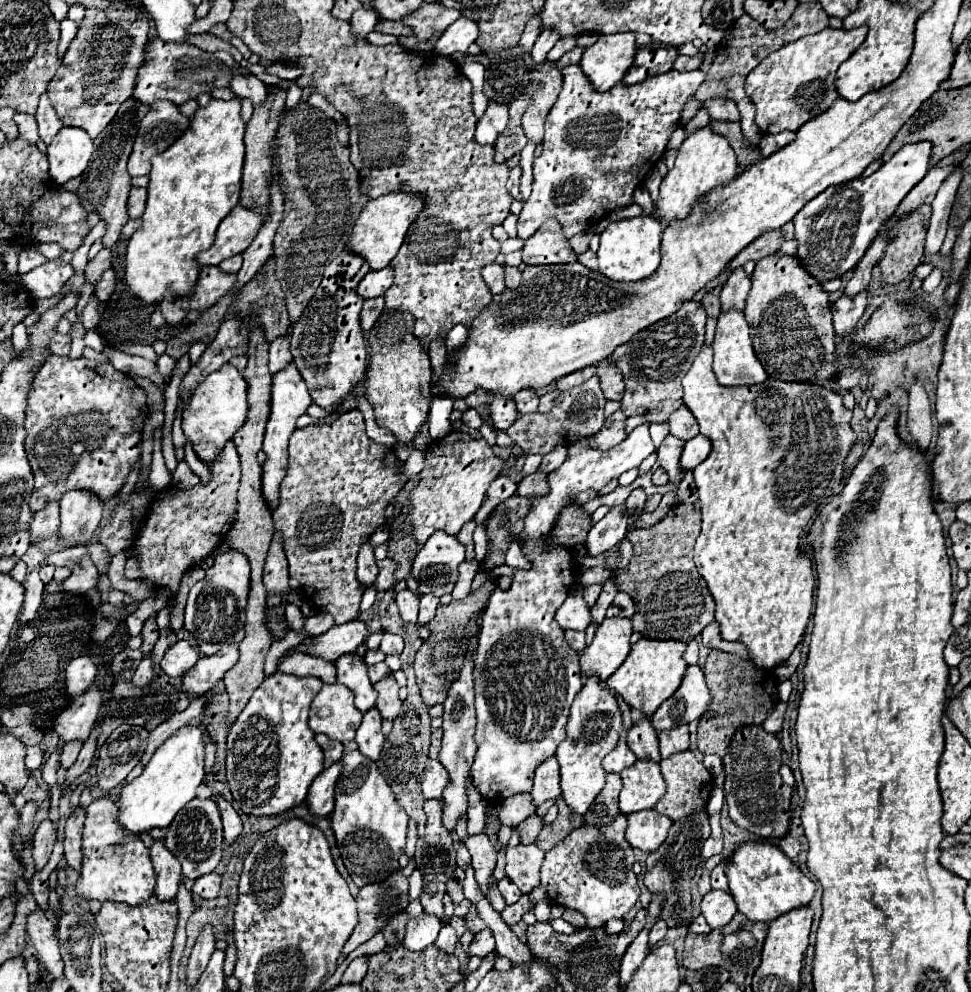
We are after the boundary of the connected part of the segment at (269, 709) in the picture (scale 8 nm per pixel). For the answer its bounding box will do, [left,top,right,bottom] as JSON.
[227,673,323,817]

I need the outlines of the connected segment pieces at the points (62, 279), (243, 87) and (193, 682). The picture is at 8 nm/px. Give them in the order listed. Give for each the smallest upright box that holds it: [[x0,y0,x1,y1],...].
[[21,261,73,299],[231,73,267,107],[183,645,239,697]]

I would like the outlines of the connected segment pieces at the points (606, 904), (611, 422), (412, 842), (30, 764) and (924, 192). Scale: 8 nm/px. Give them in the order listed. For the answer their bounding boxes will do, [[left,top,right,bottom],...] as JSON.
[[541,815,639,929],[591,411,627,449],[405,819,417,859],[25,745,43,769],[897,165,955,217]]

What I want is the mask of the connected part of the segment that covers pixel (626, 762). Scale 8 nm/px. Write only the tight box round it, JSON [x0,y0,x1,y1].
[603,739,637,773]

